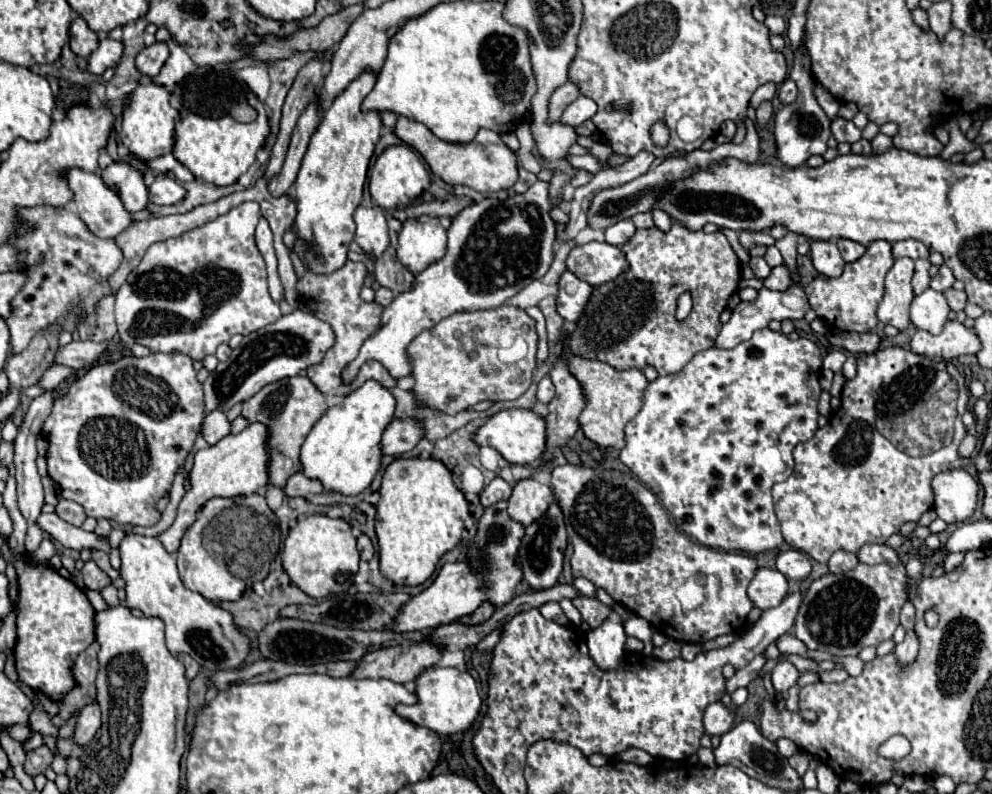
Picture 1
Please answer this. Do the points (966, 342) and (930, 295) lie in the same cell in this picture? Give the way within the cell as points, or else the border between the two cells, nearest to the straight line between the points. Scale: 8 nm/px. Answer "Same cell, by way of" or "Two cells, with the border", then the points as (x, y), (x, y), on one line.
Two cells, with the border (917, 329), (925, 330), (926, 332), (930, 332), (930, 334), (933, 335), (938, 335), (944, 329), (944, 324), (946, 324), (946, 322), (949, 320)

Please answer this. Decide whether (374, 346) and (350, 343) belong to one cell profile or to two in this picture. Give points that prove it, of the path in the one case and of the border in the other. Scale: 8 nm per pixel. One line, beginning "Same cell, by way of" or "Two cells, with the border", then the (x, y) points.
Two cells, with the border (383, 309), (378, 329), (366, 341), (363, 341), (356, 358), (349, 361), (348, 365), (345, 365), (340, 376), (341, 382)

